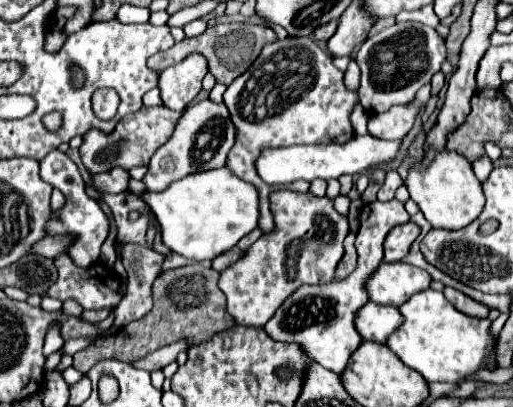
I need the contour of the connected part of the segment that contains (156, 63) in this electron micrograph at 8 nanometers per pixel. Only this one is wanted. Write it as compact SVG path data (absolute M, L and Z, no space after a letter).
M229 22L229 24L215 24L215 26L209 26L201 36L195 36L195 38L185 38L181 40L179 44L175 44L173 48L165 50L165 52L159 52L155 56L151 56L147 60L149 68L153 72L163 72L165 68L177 64L179 60L187 58L189 54L193 52L199 52L207 58L209 62L209 72L215 76L217 82L223 82L223 84L231 84L237 76L241 76L251 64L253 60L259 56L261 48L269 42L277 40L275 32L269 28L269 26L263 26L263 24L247 24L247 22Z

